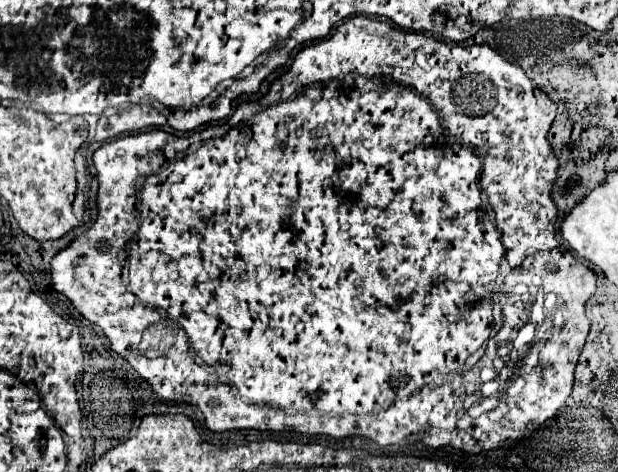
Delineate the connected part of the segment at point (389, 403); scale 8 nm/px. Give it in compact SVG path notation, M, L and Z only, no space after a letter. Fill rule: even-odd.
M354 16L354 17L352 17L352 18L350 18L350 19L349 19L349 20L348 20L348 21L346 21L346 22L345 22L345 23L344 23L344 24L342 24L342 26L340 26L340 27L338 27L338 28L337 28L337 29L336 29L336 30L335 30L335 31L334 31L334 32L336 32L336 34L334 34L334 36L330 36L330 38L324 38L324 40L320 40L320 42L316 42L316 44L310 44L310 46L306 46L306 48L302 48L302 50L300 50L300 52L298 52L298 54L300 54L300 56L296 56L296 60L294 60L294 66L292 66L292 68L290 68L290 70L288 70L288 72L286 72L286 74L284 74L284 76L282 76L282 78L278 78L278 80L276 80L276 88L272 88L272 96L276 96L276 90L278 90L278 100L284 100L284 104L272 104L272 108L260 108L260 100L258 100L258 102L242 102L242 104L240 104L240 106L238 106L238 108L236 108L236 112L234 112L234 114L232 114L232 116L230 116L230 120L224 120L224 122L220 122L220 124L218 124L218 126L208 126L208 128L204 128L204 130L200 130L200 132L194 132L194 134L192 134L192 136L188 136L188 138L174 138L174 136L172 136L172 138L168 138L168 134L166 134L166 132L162 132L162 130L150 130L150 132L138 132L138 134L130 134L130 136L122 136L122 137L119 137L119 138L116 138L116 139L115 139L115 140L112 140L112 141L110 141L110 142L106 142L106 143L104 143L104 144L102 144L102 146L100 146L100 147L99 147L99 148L98 148L98 149L97 149L97 150L96 150L96 151L95 151L95 152L94 152L94 153L93 153L93 156L92 156L92 159L93 159L93 162L94 162L94 164L96 164L96 170L98 170L98 180L100 180L100 188L98 188L98 220L96 220L96 222L94 222L94 226L92 226L92 228L90 228L90 230L88 230L88 232L84 232L84 234L82 234L82 236L78 236L78 238L76 238L76 240L74 240L74 242L72 242L72 244L70 244L70 246L68 246L68 248L64 248L64 250L62 250L62 252L60 252L60 254L56 254L56 256L54 256L54 260L52 260L52 280L54 280L54 288L56 288L56 290L58 290L58 292L60 292L60 294L64 294L64 296L66 296L66 298L68 298L68 300L70 300L70 302L72 302L72 304L74 304L74 306L76 306L76 308L78 308L78 312L80 312L80 314L82 314L82 316L84 316L84 318L86 318L86 320L90 320L90 322L92 322L92 324L96 324L96 326L100 326L100 328L102 328L102 332L104 332L104 336L106 336L106 338L108 338L108 340L110 340L110 344L112 344L112 350L114 350L114 352L118 352L118 354L122 354L122 358L126 358L126 360L128 360L128 362L130 362L130 364L132 364L132 366L134 366L134 368L136 368L136 370L138 370L138 374L140 374L140 376L142 376L142 378L146 378L146 380L148 380L148 384L150 384L150 386L152 386L152 388L154 388L154 392L158 392L158 394L160 394L160 396L164 396L164 398L168 398L168 400L182 400L182 402L194 402L194 404L196 404L196 406L198 406L198 408L200 408L200 410L202 410L202 412L204 412L204 416L206 416L206 426L208 426L208 428L210 428L210 430L212 430L212 432L226 432L226 430L282 430L282 428L286 428L286 430L296 430L296 432L302 432L302 434L328 434L328 436L332 436L332 438L344 438L344 436L366 436L366 438L370 438L370 440L374 440L374 442L376 442L376 444L380 444L380 446L386 446L386 444L400 444L400 446L404 446L404 444L416 444L416 442L422 442L422 444L426 444L426 446L430 446L430 448L440 448L440 446L454 446L454 448L458 448L458 450L464 450L464 452L468 452L468 454L480 454L480 452L484 452L484 450L496 450L496 448L504 448L504 446L508 446L508 448L514 448L514 446L516 446L516 444L518 444L518 442L520 442L520 440L522 440L522 438L526 438L526 436L528 436L528 434L532 434L532 432L534 432L534 430L536 430L536 428L538 428L538 426L540 426L540 424L542 424L542 422L546 422L546 420L548 420L548 418L552 418L552 416L554 416L554 414L556 414L556 412L558 412L558 408L560 408L560 406L562 406L562 404L564 404L564 402L566 402L566 400L568 400L568 396L570 396L570 392L572 392L572 384L574 384L574 368L576 368L576 364L578 364L578 356L580 356L580 352L582 352L582 348L584 348L584 342L586 342L586 336L588 336L588 332L590 332L590 320L588 320L588 318L586 318L586 314L584 314L584 306L586 306L586 302L588 302L588 300L590 300L590 298L592 298L592 296L594 296L594 294L596 294L596 274L594 274L594 272L592 272L592 270L590 270L590 268L588 268L588 266L584 266L584 264L582 264L582 262L580 262L580 260L576 260L576 258L574 258L574 256L572 256L572 254L570 254L570 252L568 252L568 250L560 250L560 248L562 248L562 246L560 246L560 242L558 242L558 240L556 240L556 238L554 238L554 232L556 232L556 230L554 230L554 226L556 226L556 220L558 220L558 208L556 208L556 202L554 202L554 200L552 200L552 190L554 190L554 182L556 182L556 172L558 172L558 158L556 158L556 156L554 156L554 152L552 152L552 146L550 146L550 144L548 144L548 130L550 130L550 126L552 126L552 122L554 122L554 116L556 116L556 104L554 104L554 102L552 102L552 100L550 100L550 98L548 98L548 94L546 94L546 92L542 92L542 90L540 90L540 88L538 88L538 86L536 86L536 82L534 82L534 80L530 80L530 78L528 78L528 76L526 76L526 74L524 74L524 70L522 70L522 68L520 68L520 66L514 66L514 64L510 64L510 62L506 62L506 60L504 60L504 58L502 58L502 56L500 56L500 54L498 54L498 52L494 52L494 50L492 50L492 48L490 48L490 46L488 46L488 44L474 44L474 46L458 46L458 45L456 45L456 44L446 44L446 42L440 42L440 40L434 40L434 38L433 38L433 37L429 37L429 36L427 36L427 35L425 35L425 34L423 34L423 33L419 33L419 32L415 32L415 31L411 31L411 32L408 32L408 31L406 31L406 30L403 30L403 29L402 29L402 28L394 28L394 26L390 26L390 24L386 24L386 22L380 22L380 20L374 20L374 18L372 18L372 17L368 17L368 16ZM326 40L358 40L358 46L354 46L354 54L350 54L350 56L348 56L348 58L350 58L350 60L348 60L348 64L346 64L346 62L342 62L342 64L338 64L338 62L336 62L336 60L332 60L332 58L336 58L336 56L332 56L332 54L330 54L330 56L326 56L326 54L328 54L328 52L326 52L326 50L324 50L324 48L322 48L322 46L326 46L326 44L322 44L322 42L326 42ZM300 74L306 74L306 78L308 78L308 84L312 84L312 82L318 82L318 84L316 84L316 88L300 88L300 92L296 92L296 88L292 88L292 84L280 84L280 80L296 80L296 84L300 84ZM186 146L188 146L188 150L186 150L186 154L184 154L184 156L180 156L180 160L172 160L172 162L168 162L168 154L180 154L180 152L182 152L182 150L184 150L184 148L186 148ZM136 190L138 190L138 200L140 200L140 202L142 202L142 206L140 206L140 212L138 212L138 210L136 210ZM126 256L128 256L128 280L124 280L124 260L126 260ZM497 349L498 349L498 351L499 351L499 352L500 352L500 353L499 353L499 355L500 355L500 357L501 357L501 359L502 359L502 360L504 360L504 362L505 362L505 366L504 366L504 367L503 367L503 368L502 368L502 369L501 369L501 372L500 372L500 373L499 373L499 376L498 376L498 378L497 378L497 379L494 379L494 380L491 380L491 381L488 381L488 382L485 382L485 383L482 383L482 384L481 384L481 385L480 385L480 387L479 387L479 388L483 388L483 391L482 391L482 396L481 396L481 398L480 398L480 400L479 400L479 401L478 401L478 402L477 402L477 403L475 403L475 404L474 404L474 405L472 405L472 406L471 406L471 407L469 407L469 408L467 408L467 409L465 409L465 410L464 410L464 406L462 406L462 404L460 404L460 400L458 400L458 402L456 402L456 392L454 392L454 398L452 398L452 394L446 394L446 390L452 390L452 388L460 388L460 385L459 385L459 384L450 384L450 380L452 380L452 378L454 378L454 376L460 376L460 374L464 374L464 373L466 373L466 372L467 372L467 371L468 371L468 370L470 370L470 369L471 369L471 368L473 368L473 367L475 367L475 366L476 366L476 365L477 365L477 363L478 363L478 361L479 361L479 360L480 360L480 359L481 359L481 358L482 358L482 356L484 356L484 355L485 355L485 353L486 353L486 354L487 354L487 353L488 353L488 352L489 352L489 357L493 357L493 356L494 356L494 355L495 355L495 357L499 357L499 355L498 355L498 354L497 354Z

